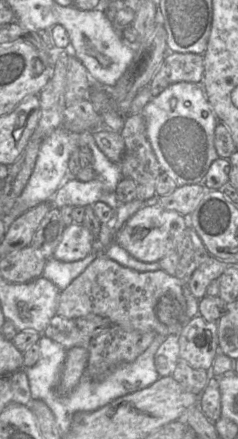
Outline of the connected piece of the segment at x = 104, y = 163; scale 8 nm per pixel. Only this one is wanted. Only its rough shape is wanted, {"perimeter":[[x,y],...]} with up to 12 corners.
{"perimeter":[[98,147],[93,154],[95,178],[68,177],[50,203],[86,207],[104,202],[121,205],[116,187],[121,165]]}

